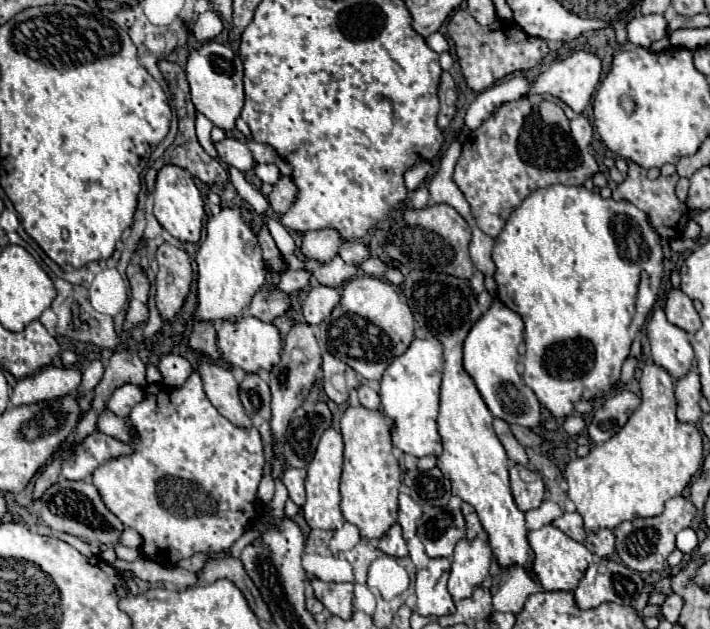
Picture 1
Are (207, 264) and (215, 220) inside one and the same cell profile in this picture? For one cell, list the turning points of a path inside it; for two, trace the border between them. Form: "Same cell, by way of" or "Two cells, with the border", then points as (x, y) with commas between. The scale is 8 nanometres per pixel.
Same cell, by way of (218, 243)

